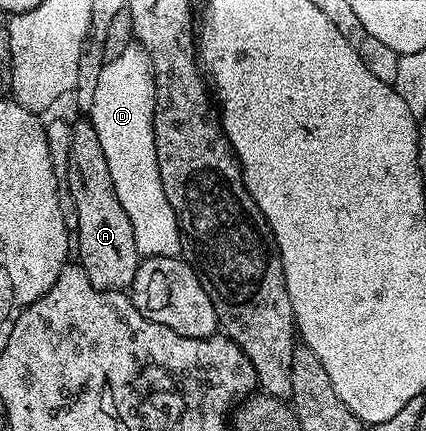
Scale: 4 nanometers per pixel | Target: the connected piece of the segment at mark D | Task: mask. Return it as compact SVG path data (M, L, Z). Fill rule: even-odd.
M133 44L125 48L121 56L106 59L94 91L89 121L101 140L102 150L105 151L105 160L109 163L109 176L113 176L113 188L117 192L117 200L121 200L121 208L125 208L129 216L129 224L133 224L133 240L137 240L140 255L144 259L177 258L184 253L185 243L183 235L179 232L179 221L175 215L175 209L173 204L169 204L169 196L165 196L165 188L161 184L161 172L157 168L157 148L153 136L154 115L155 77L151 61L142 46Z

